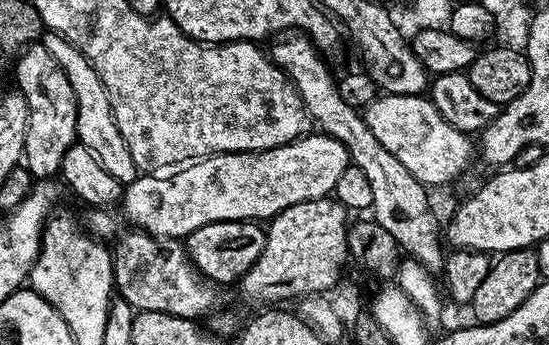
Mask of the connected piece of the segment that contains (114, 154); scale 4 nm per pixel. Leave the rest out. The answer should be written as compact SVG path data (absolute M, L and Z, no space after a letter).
M42 33L39 42L40 45L47 48L47 52L51 52L51 57L59 63L59 68L63 68L63 73L66 74L67 81L71 83L71 88L75 92L77 142L86 146L91 152L91 156L95 156L95 160L99 160L99 164L103 164L103 169L110 176L115 176L117 182L122 184L134 182L139 176L137 165L135 160L131 160L131 151L127 149L127 140L123 140L123 136L119 136L119 128L115 124L115 116L111 112L111 100L107 96L107 88L103 88L103 80L99 80L99 72L95 72L91 60L87 60L87 56L83 56L83 52L79 52L79 48L75 48L73 44L58 34Z

